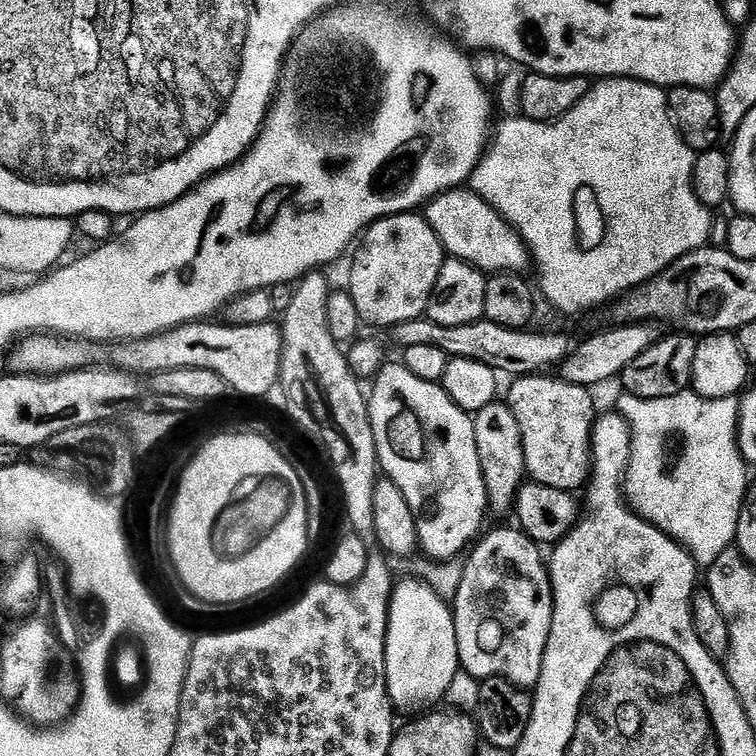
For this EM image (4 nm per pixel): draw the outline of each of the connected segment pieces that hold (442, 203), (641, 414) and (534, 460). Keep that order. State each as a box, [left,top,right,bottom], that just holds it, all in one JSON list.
[[422,190,530,274],[618,390,750,566],[506,374,597,493]]

